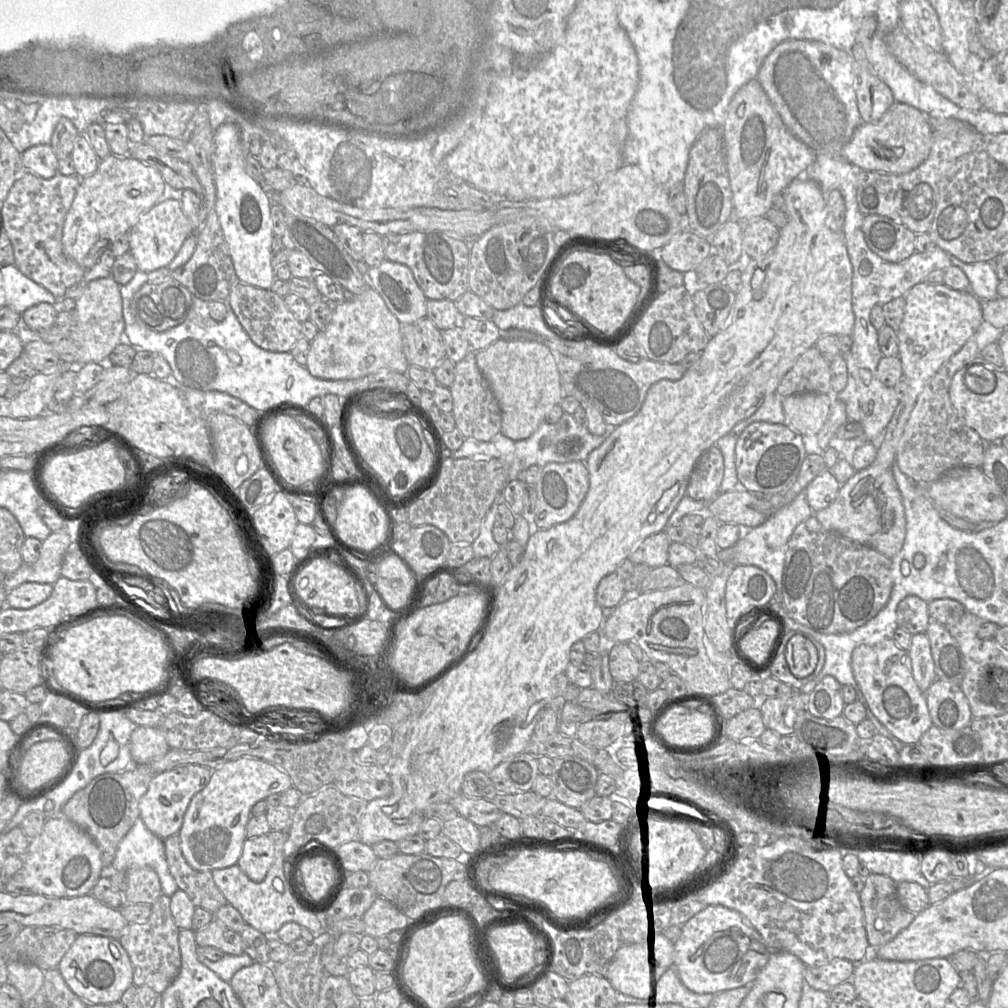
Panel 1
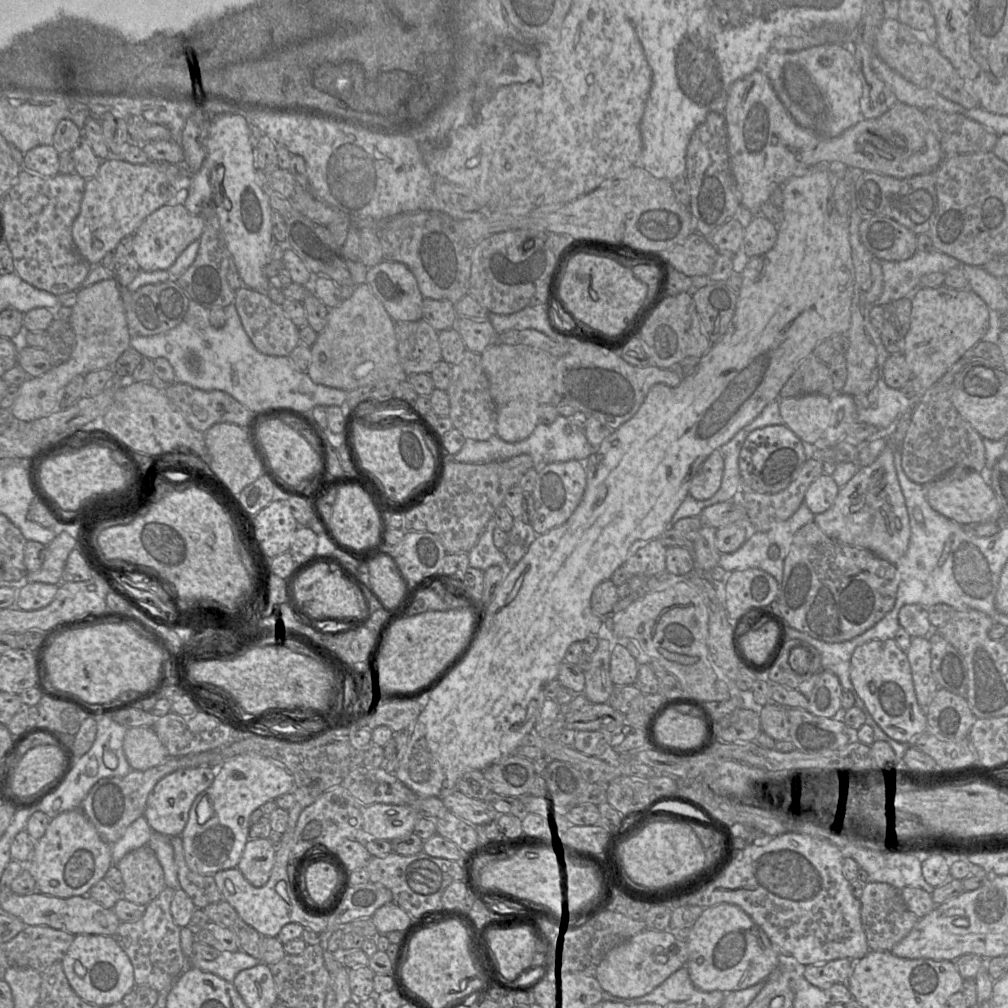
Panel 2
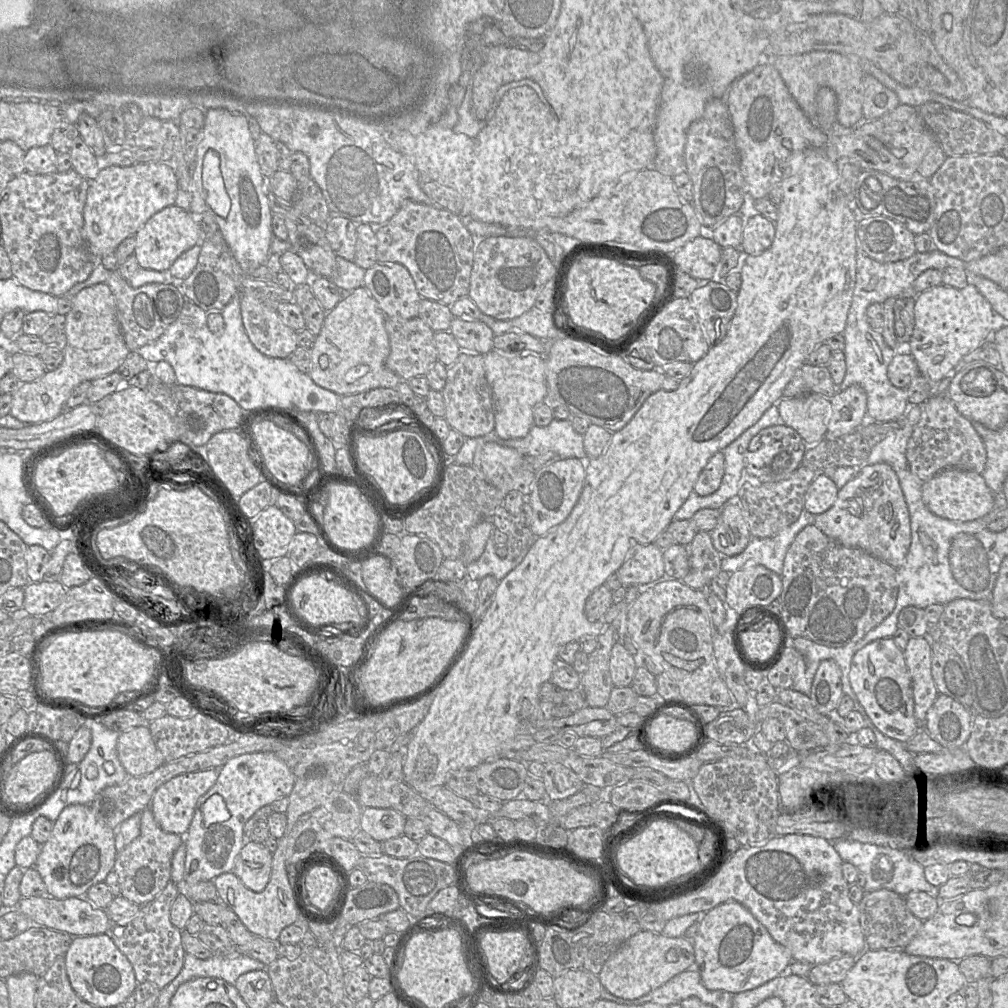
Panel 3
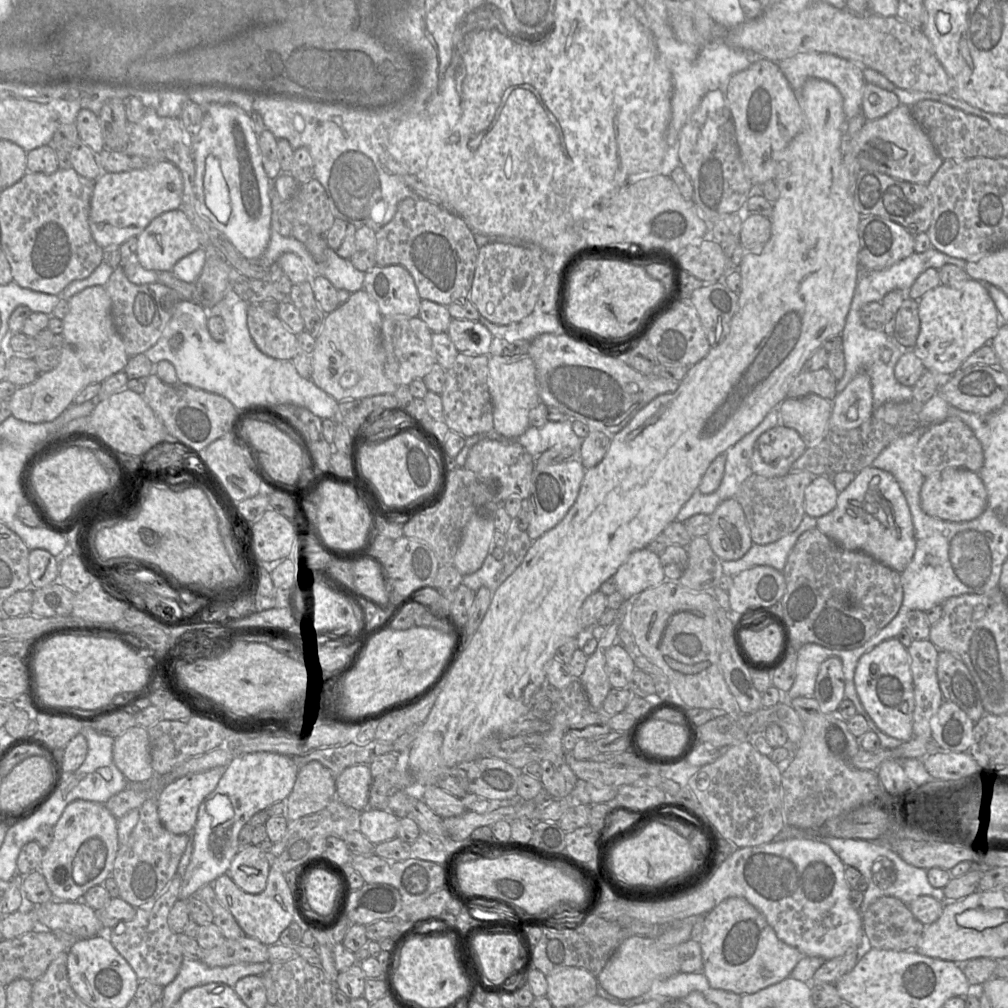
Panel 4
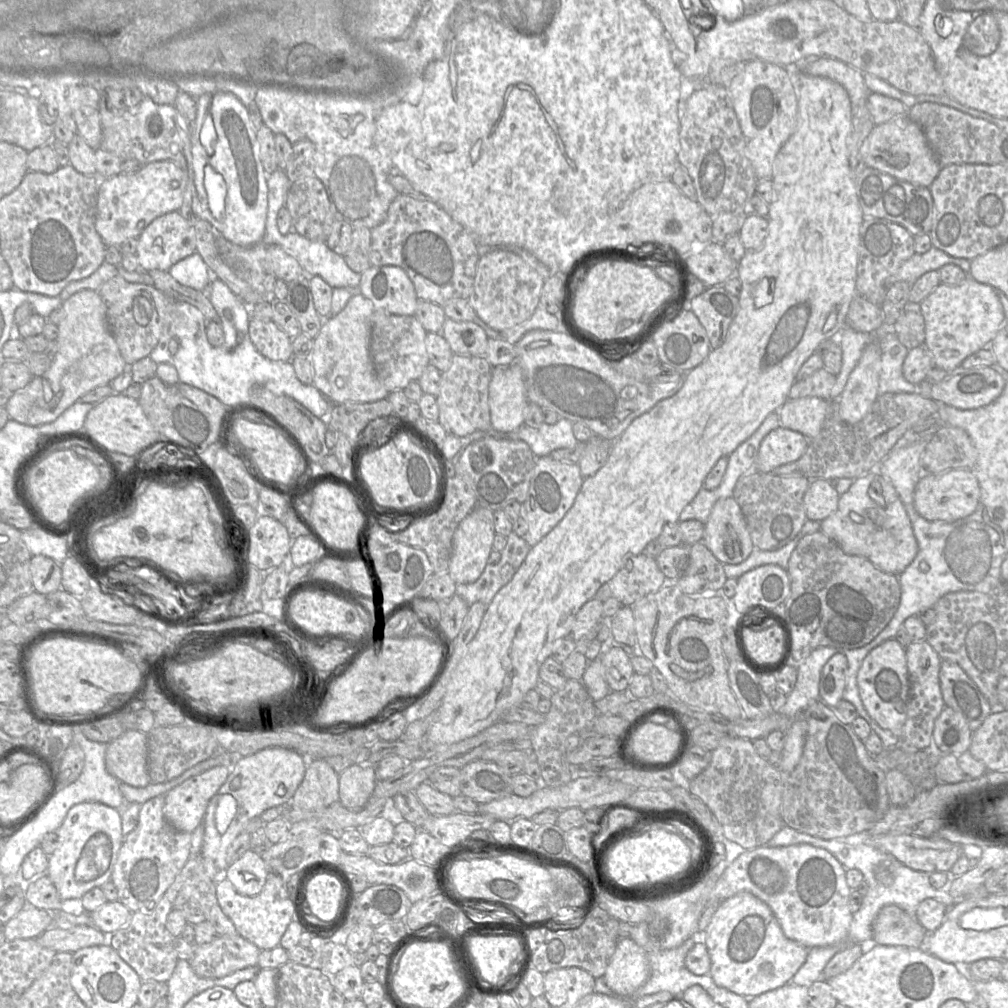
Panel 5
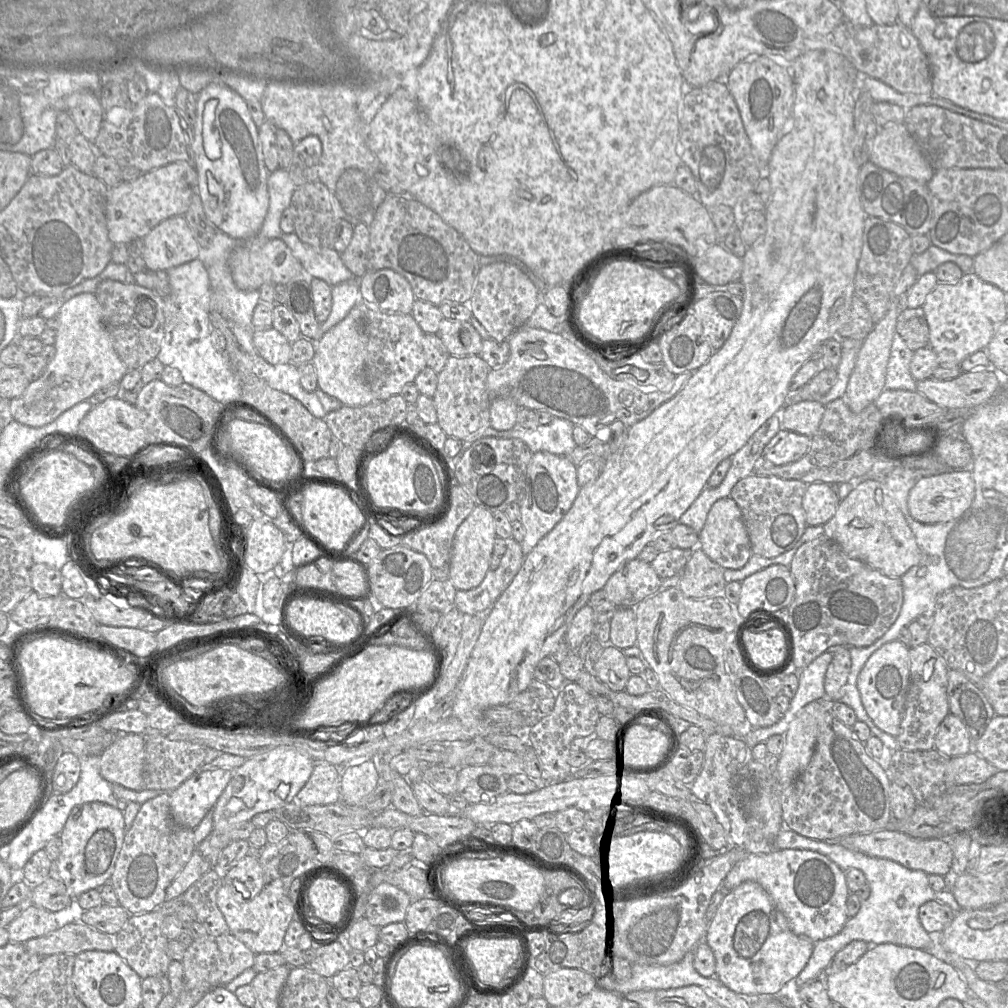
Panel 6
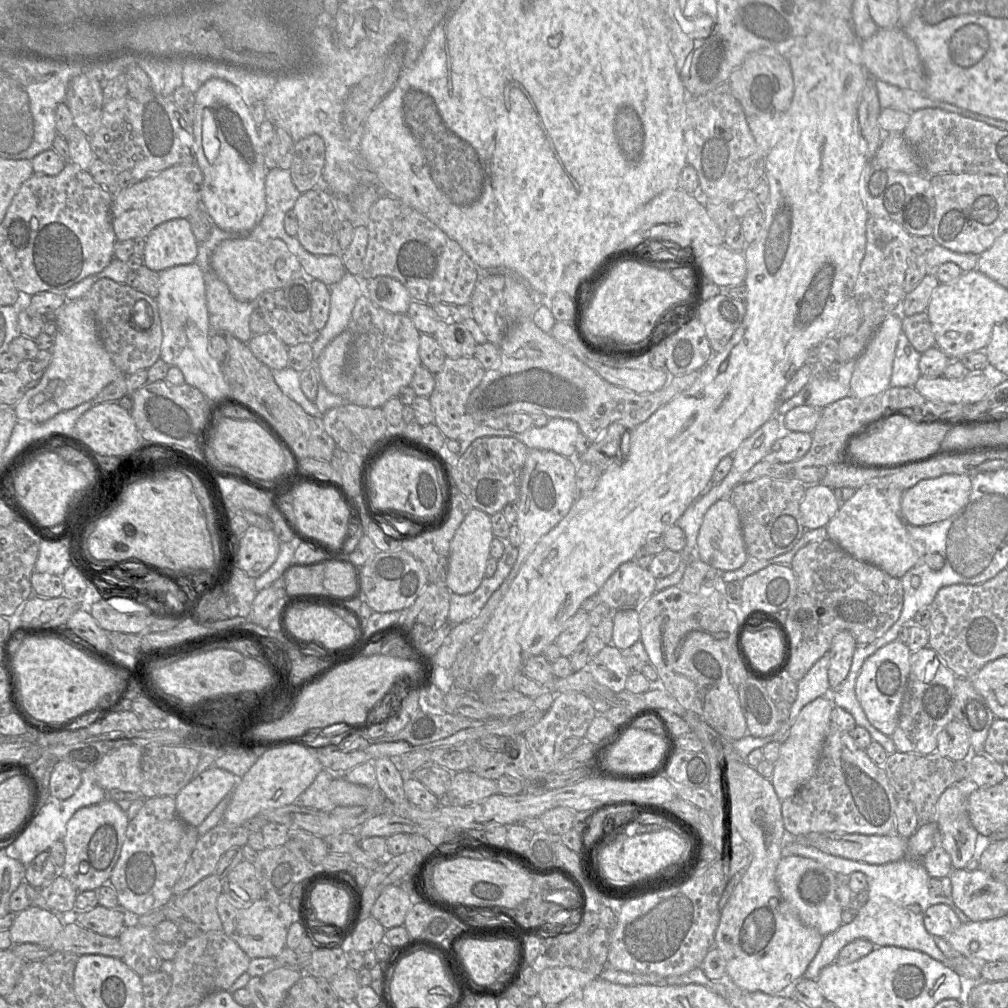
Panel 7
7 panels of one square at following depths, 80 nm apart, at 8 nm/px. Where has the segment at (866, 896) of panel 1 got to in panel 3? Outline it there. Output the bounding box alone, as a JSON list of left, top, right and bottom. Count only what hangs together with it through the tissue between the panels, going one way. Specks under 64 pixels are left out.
[858,888,923,950]

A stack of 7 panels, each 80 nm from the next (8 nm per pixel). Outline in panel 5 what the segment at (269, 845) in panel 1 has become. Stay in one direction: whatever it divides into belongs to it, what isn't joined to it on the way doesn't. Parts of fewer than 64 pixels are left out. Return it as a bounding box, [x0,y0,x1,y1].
[222,849,267,896]

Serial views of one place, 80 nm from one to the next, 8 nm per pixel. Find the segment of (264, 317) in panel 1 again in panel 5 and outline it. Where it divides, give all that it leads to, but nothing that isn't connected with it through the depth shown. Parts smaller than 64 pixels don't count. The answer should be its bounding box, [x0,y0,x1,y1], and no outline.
[249,317,292,361]

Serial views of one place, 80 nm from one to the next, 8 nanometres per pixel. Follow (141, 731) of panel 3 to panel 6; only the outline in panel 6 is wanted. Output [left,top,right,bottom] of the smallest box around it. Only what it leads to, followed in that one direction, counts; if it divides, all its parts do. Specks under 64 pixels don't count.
[100,734,145,790]

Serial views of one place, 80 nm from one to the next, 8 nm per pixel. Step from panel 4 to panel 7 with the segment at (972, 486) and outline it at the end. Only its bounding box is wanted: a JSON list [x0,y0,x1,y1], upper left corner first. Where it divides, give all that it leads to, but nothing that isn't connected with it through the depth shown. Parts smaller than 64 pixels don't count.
[901,474,972,526]

